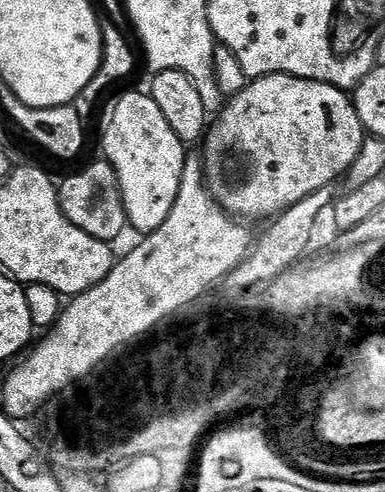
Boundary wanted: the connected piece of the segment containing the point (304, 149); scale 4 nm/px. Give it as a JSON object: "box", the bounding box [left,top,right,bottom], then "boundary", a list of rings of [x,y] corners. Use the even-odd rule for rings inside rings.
{"box":[203,72,365,220],"boundary":[[[284,72],[273,74],[272,76],[262,76],[260,80],[251,80],[247,87],[242,88],[236,96],[230,97],[226,101],[223,111],[214,117],[213,123],[208,127],[205,137],[207,149],[203,152],[207,158],[207,160],[205,159],[205,183],[211,189],[211,195],[219,201],[219,205],[236,217],[247,218],[243,216],[252,216],[255,220],[261,219],[262,216],[275,218],[280,213],[285,212],[287,208],[291,208],[295,203],[309,198],[311,194],[321,190],[322,187],[334,185],[342,172],[343,175],[350,173],[353,162],[359,157],[359,151],[363,149],[364,139],[365,129],[355,109],[355,101],[344,89],[334,88],[332,84],[326,84],[325,82],[297,78]]]}

